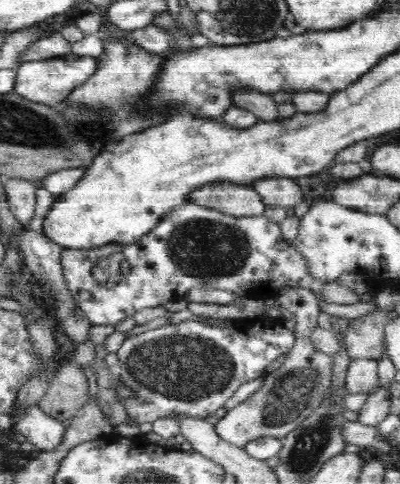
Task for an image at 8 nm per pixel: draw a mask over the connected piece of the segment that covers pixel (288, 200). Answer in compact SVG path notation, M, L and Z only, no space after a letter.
M259 179L254 189L261 195L266 205L279 205L294 208L303 201L303 191L299 185L289 179Z

